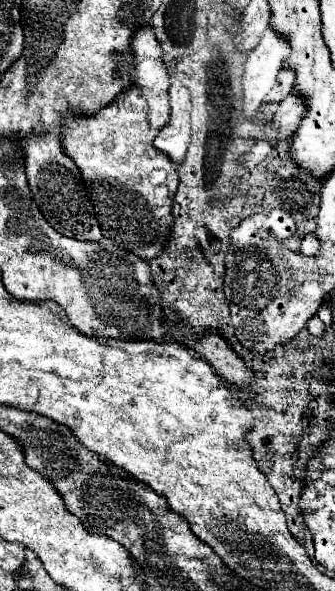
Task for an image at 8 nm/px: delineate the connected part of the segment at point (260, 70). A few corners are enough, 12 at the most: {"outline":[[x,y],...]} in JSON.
{"outline":[[267,27],[243,73],[243,115],[251,119],[289,55]]}

